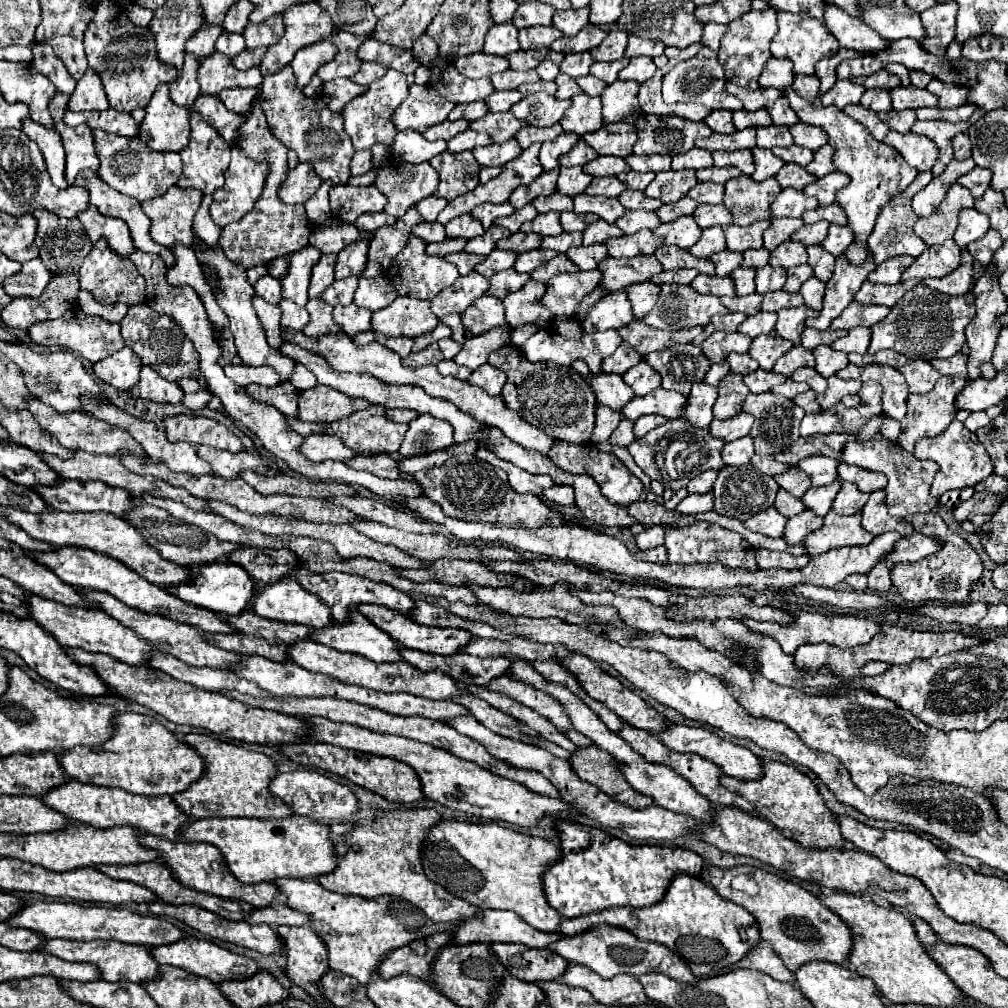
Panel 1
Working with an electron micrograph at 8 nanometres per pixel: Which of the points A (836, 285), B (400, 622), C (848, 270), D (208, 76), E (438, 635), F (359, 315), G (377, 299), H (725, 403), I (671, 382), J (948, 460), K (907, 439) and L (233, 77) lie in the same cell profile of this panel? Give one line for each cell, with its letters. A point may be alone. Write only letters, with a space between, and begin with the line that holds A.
A C
B E
D L
F
G
H
I
J
K

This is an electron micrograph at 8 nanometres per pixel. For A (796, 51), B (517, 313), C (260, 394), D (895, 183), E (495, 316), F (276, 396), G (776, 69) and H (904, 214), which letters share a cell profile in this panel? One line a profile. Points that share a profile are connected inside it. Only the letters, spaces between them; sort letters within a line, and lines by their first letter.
A
B
C F
D
E
G
H

